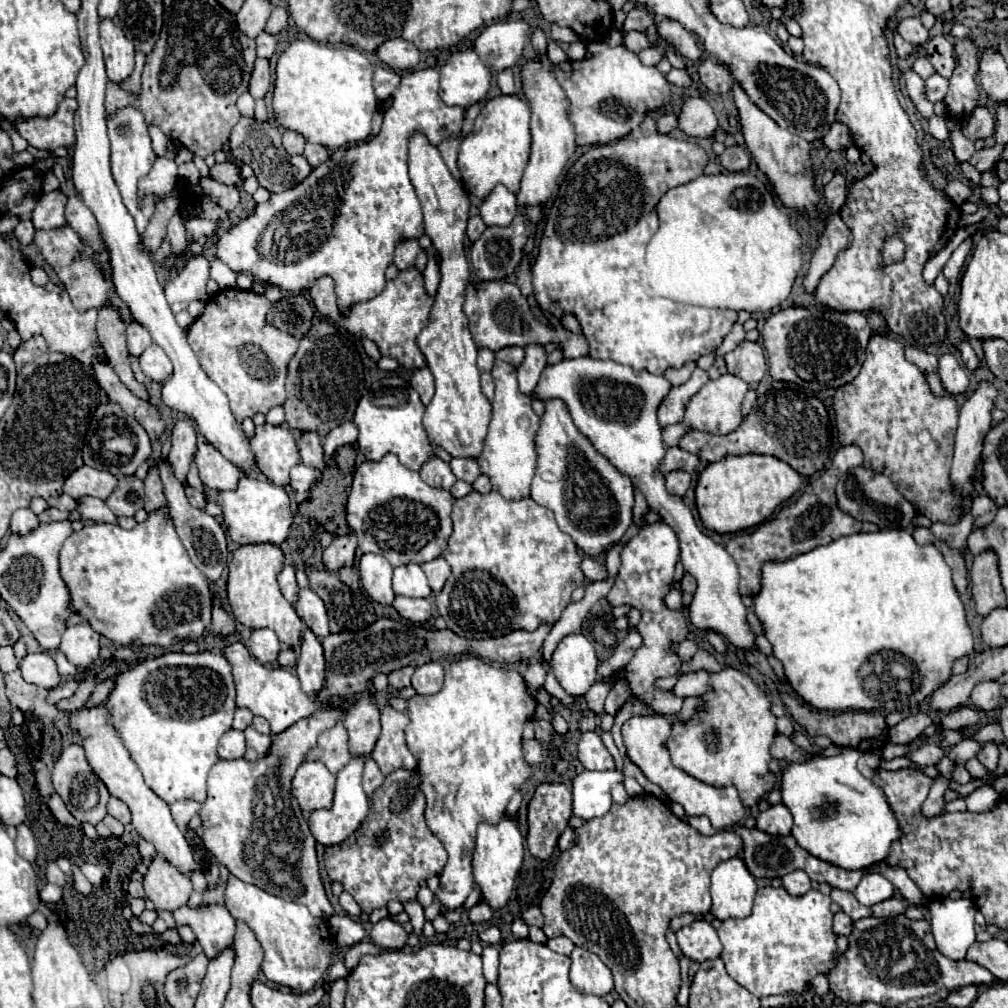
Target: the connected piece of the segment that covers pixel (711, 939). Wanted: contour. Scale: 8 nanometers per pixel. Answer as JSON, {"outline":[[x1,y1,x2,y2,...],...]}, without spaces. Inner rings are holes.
{"outline":[[695,920,689,926,683,926,677,932,677,942,681,946,681,952,697,962,703,960,713,960,721,954,723,944,717,936,717,930,713,928,713,924,705,922,705,920]]}

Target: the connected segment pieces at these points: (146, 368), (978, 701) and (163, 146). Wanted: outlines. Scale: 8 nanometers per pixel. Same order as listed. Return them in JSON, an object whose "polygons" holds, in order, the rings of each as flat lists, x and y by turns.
{"polygons":[[[151,344,145,348,145,352,139,356,139,364,141,364,143,374,155,382,167,380,173,372,171,360,167,358,167,354,157,344]],[[997,680,977,682,973,692,971,692,973,706,979,708,979,710,993,710,993,708,997,708,999,698,1001,698,1001,684]],[[149,126,149,134,153,140,153,150,157,156,163,156,167,150,167,136,157,128,157,126]]]}

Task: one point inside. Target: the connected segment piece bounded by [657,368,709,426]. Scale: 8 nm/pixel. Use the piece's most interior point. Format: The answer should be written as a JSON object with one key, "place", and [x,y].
{"place":[671,410]}

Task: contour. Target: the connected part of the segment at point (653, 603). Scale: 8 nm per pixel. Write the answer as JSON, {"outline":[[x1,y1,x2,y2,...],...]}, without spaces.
{"outline":[[649,524,643,526,643,530,629,540,621,554,621,568,615,578,615,584,607,596,611,606,629,604,637,610,641,610,641,622,639,622,639,634,643,636,643,646,637,650,633,660,625,666,625,678,629,680,631,692,639,698,643,698,655,712,661,712,665,716,677,716,683,704,683,698,677,698,673,692,657,690,653,688,653,682,659,676,673,676,681,668,681,660,677,654,671,654,671,642,681,642,687,638,687,618,679,612,669,610,663,604,663,596,673,584,673,570,679,560,679,540,675,532,667,524]]}

